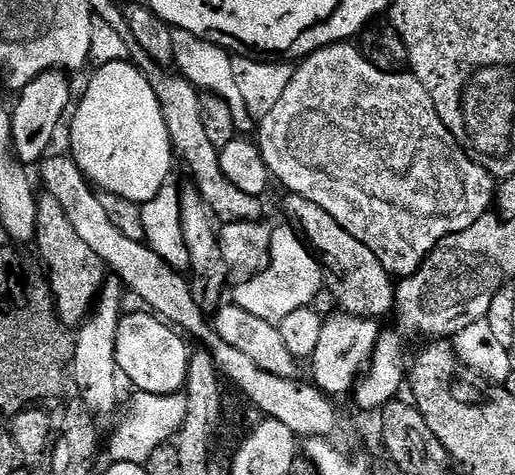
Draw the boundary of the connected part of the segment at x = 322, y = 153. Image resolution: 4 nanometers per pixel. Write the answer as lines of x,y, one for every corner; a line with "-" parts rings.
341,43
339,45
327,45
325,49
319,49
317,53
311,53
303,61
295,66
295,73
290,83
286,86
286,91
282,94
282,99
271,108
270,113
258,121
258,144
260,153
266,159
269,174
276,177
286,187
288,193
297,193
310,203
318,203
322,211
334,215
336,222
343,229
350,231
354,239
358,239
386,267
386,271
403,279
408,277
415,269
424,262
425,257
442,239
454,235
458,231
466,231
466,227
473,225
483,213
489,212
493,208
496,196
497,178
493,177
479,160
471,161
467,157
465,146
456,140
456,136
442,123
426,87
408,71
399,73
383,73
378,67
374,67
367,61
359,48
352,43

